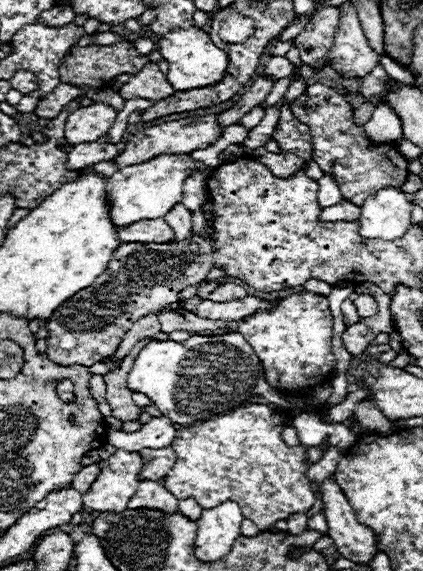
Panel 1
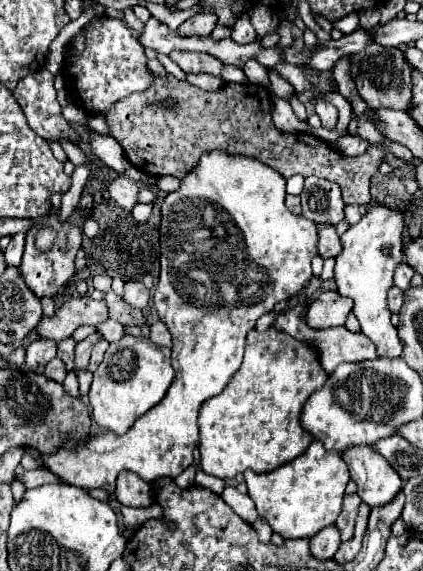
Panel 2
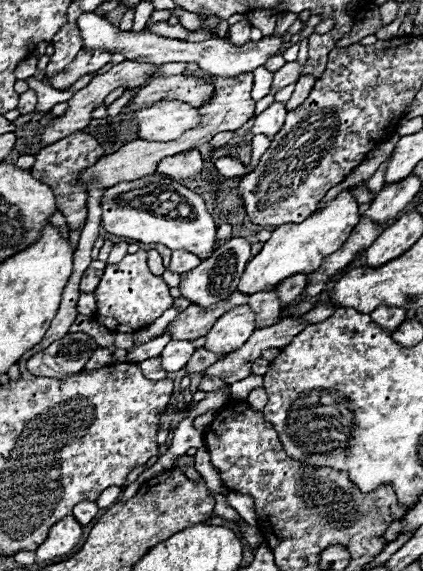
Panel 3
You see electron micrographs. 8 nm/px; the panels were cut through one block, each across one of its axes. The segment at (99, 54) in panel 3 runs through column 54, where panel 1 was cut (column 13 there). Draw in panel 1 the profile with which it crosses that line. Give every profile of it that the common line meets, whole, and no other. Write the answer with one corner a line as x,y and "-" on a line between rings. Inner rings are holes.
18,70
12,78
10,78
10,84
14,90
22,92
22,94
28,94
32,90
36,90
36,80
34,80
34,74
28,72
28,70

